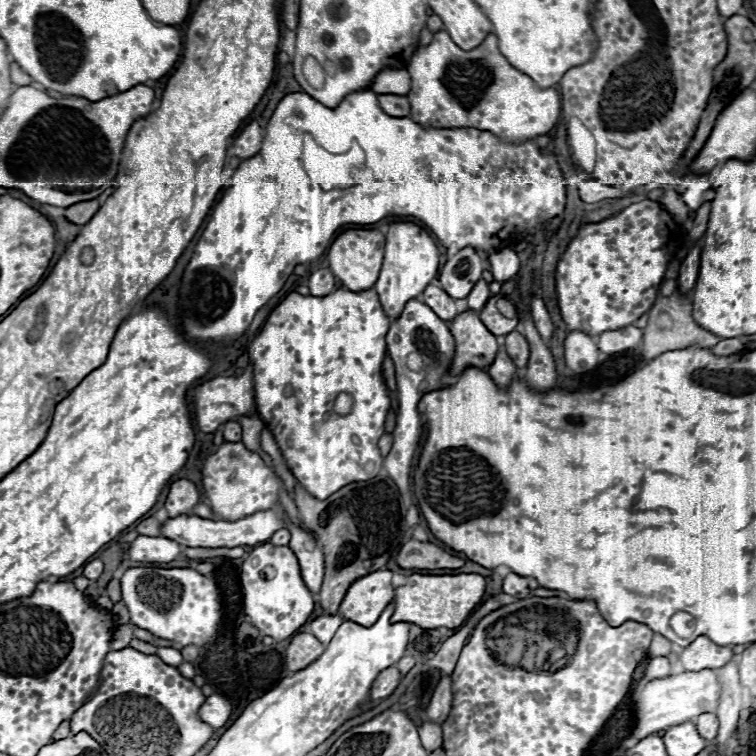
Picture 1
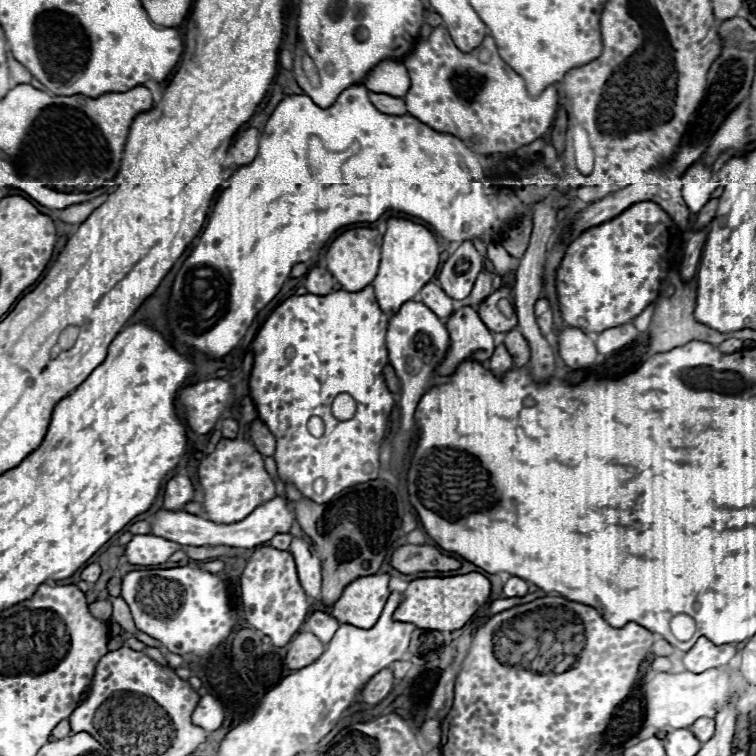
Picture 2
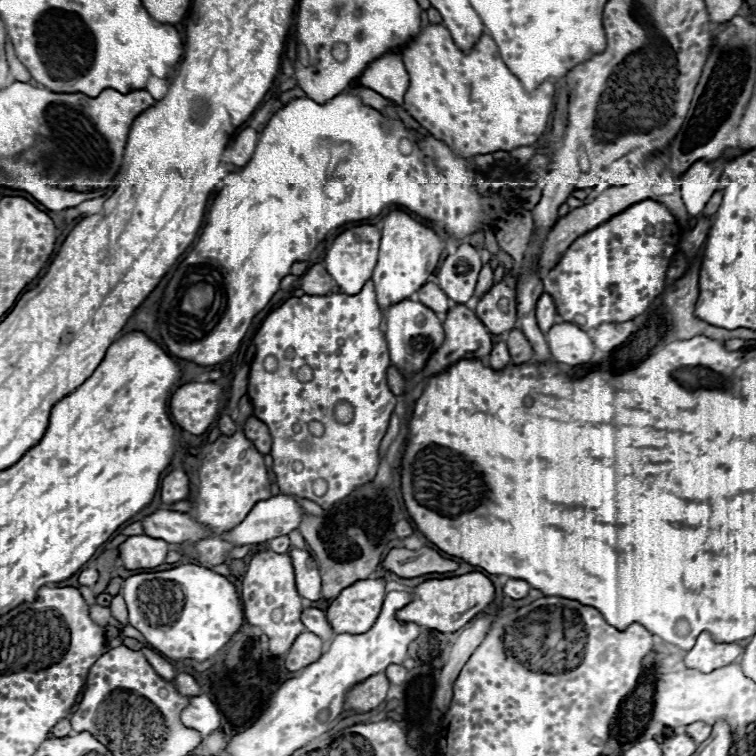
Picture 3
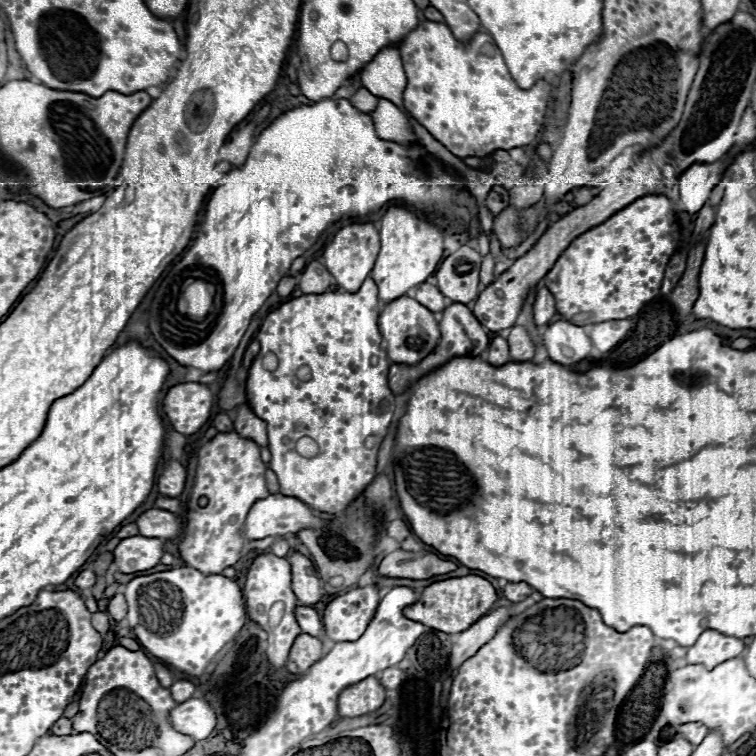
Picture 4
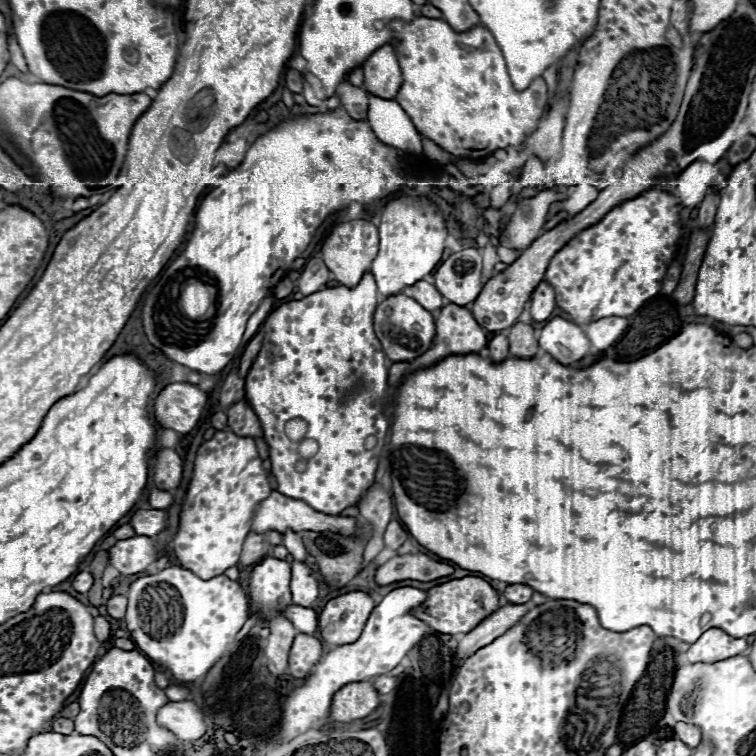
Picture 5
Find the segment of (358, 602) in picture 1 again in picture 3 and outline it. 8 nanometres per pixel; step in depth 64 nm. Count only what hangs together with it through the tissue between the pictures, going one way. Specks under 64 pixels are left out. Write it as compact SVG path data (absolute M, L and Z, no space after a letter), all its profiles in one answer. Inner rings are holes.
M360 580L334 598L326 610L326 618L334 634L362 634L378 618L384 602L384 580Z

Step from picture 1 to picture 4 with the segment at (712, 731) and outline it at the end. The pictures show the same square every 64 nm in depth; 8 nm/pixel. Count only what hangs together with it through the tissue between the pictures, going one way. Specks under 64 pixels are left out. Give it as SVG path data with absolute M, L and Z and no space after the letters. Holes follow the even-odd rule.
M688 722L688 724L682 724L682 726L680 726L680 736L686 738L686 740L688 740L690 744L694 744L694 746L698 746L698 742L702 742L706 734L708 734L706 726L702 726L702 724L698 724L698 722Z

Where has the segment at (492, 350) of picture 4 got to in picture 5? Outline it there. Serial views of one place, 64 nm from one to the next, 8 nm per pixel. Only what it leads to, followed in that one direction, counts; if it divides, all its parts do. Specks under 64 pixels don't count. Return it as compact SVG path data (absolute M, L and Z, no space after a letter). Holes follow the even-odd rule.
M494 334L492 340L488 342L488 350L490 350L490 358L500 362L508 358L508 338L504 334Z

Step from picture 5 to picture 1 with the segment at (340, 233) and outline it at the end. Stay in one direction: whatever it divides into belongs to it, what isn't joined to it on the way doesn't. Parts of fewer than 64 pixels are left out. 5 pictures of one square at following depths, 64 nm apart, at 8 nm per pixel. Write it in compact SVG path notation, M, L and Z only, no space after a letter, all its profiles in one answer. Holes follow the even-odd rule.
M346 230L338 235L327 250L330 271L342 282L342 288L350 292L364 292L374 286L384 258L384 234L378 230Z

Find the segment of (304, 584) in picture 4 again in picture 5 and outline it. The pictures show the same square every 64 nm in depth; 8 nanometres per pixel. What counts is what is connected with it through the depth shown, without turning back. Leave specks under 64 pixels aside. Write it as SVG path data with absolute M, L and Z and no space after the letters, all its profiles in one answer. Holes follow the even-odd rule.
M292 562L292 604L310 608L312 602L318 598L318 582L310 574L310 568L300 562Z

